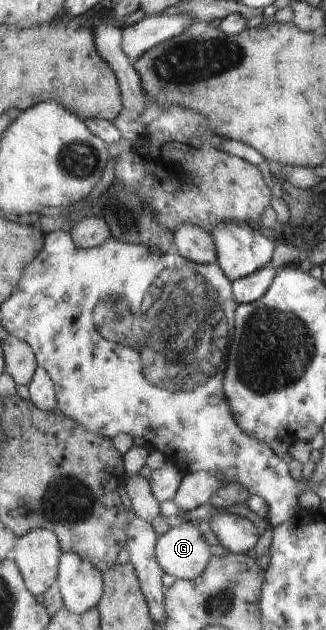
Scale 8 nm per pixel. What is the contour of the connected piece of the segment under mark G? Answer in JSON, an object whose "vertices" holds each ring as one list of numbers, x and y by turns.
{"vertices":[[190,522,172,527,159,536,155,556,164,574,183,580,201,577,212,557,203,532]]}

